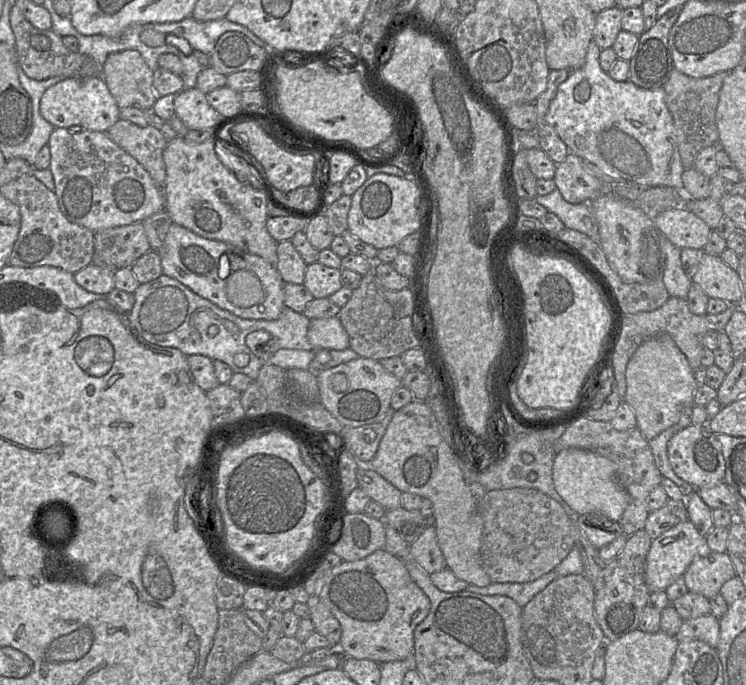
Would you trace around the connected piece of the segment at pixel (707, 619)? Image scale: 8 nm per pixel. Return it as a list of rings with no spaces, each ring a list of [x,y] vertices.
[[[712,613],[684,620],[675,638],[682,640],[701,640],[713,648],[719,642],[720,623]]]

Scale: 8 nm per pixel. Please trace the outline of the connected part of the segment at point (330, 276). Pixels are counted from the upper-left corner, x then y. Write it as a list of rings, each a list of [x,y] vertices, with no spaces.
[[[315,262],[307,265],[303,284],[315,299],[328,298],[342,287],[340,275],[341,268]]]

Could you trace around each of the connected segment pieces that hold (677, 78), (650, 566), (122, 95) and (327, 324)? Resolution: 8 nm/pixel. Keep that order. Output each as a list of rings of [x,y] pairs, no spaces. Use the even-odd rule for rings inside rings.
[[[673,67],[663,85],[666,94],[666,105],[672,115],[677,131],[677,144],[684,169],[694,166],[695,158],[700,150],[719,142],[716,108],[720,89],[728,73],[719,72],[704,78],[694,78]]]
[[[686,520],[652,540],[646,557],[645,582],[650,593],[665,591],[677,578],[682,576],[690,564],[710,553],[706,537],[702,536],[694,524]]]
[[[137,50],[111,53],[102,68],[101,77],[120,109],[151,110],[157,101],[153,71]]]
[[[337,316],[310,319],[307,339],[312,350],[345,350],[349,348],[349,336]]]

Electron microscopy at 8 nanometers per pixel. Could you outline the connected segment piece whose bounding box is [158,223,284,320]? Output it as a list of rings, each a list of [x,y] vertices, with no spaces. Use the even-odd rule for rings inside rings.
[[[176,223],[158,251],[163,274],[243,319],[275,320],[284,308],[284,282],[274,264],[231,244],[204,238]]]

